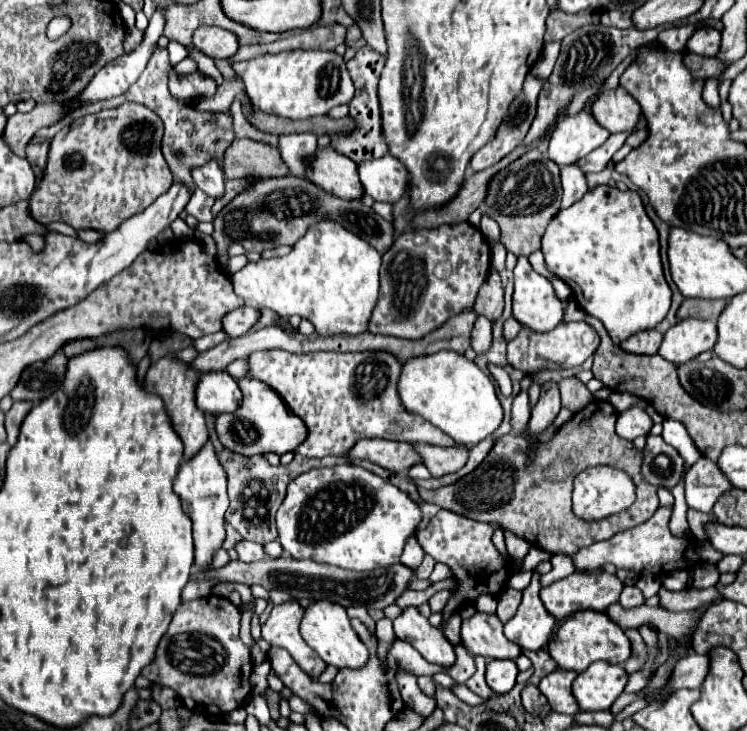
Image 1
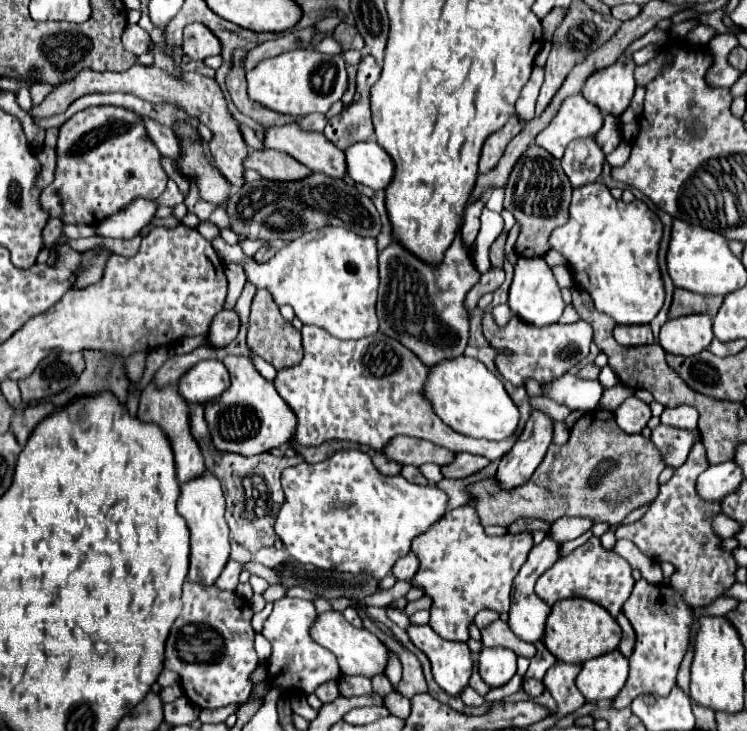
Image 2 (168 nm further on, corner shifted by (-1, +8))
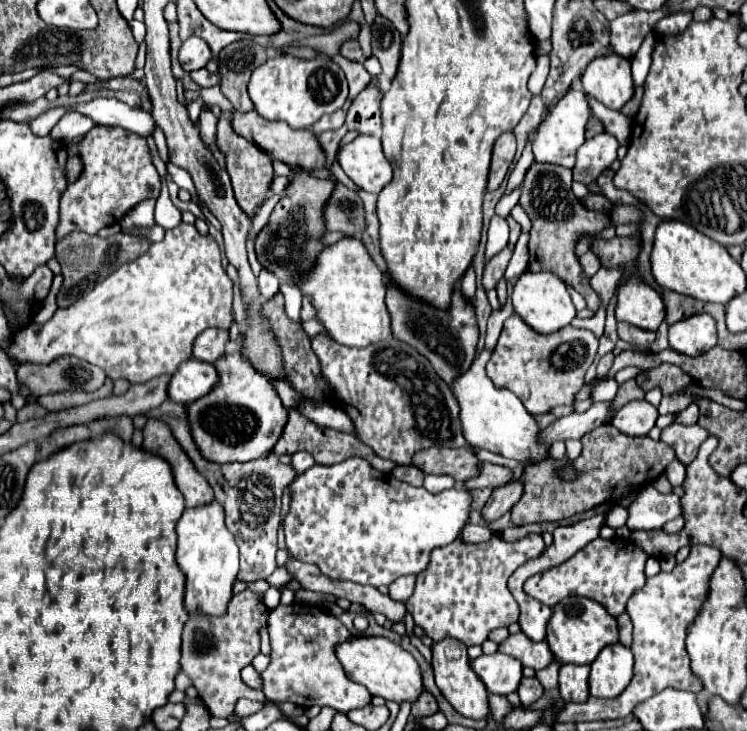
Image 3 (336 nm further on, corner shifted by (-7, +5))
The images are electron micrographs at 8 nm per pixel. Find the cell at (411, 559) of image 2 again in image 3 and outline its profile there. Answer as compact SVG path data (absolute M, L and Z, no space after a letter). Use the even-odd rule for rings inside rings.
M411 575L411 577L397 579L395 583L389 585L389 597L391 597L393 601L401 601L401 603L405 603L405 601L413 595L413 587L415 587L413 581L415 581L413 575Z

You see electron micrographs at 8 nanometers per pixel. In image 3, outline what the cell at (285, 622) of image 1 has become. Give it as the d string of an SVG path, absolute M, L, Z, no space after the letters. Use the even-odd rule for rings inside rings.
M279 605L269 615L269 637L271 663L261 673L263 693L269 701L291 701L303 709L311 705L331 707L339 713L349 713L371 703L371 693L345 675L335 655L335 647L353 637L337 617L327 615L315 605Z

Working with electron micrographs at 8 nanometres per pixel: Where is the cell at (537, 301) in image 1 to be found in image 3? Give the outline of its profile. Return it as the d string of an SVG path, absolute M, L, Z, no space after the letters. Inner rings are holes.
M523 273L513 287L513 307L515 313L539 333L555 333L557 329L569 325L575 317L575 305L567 291L567 285L553 273Z

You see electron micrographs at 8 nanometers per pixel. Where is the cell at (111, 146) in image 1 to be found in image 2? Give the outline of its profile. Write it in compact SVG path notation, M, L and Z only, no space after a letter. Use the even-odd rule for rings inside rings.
M91 106L77 112L59 128L57 140L57 168L55 180L41 190L41 208L53 216L63 220L63 224L97 224L125 206L129 206L135 198L157 200L163 194L169 176L161 166L161 154L153 140L147 136L145 124L141 116L123 106Z

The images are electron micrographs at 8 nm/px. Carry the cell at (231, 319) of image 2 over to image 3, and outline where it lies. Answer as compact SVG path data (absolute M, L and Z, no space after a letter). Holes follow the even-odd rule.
M207 329L193 343L193 357L205 363L215 363L225 353L225 343L229 341L227 331Z

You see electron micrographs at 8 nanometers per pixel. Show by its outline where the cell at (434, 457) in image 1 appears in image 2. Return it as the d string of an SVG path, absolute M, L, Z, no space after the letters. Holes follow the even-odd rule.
M461 452L461 454L455 454L455 460L451 464L441 466L441 472L445 478L465 478L465 476L481 470L487 464L489 464L489 460L485 456Z

